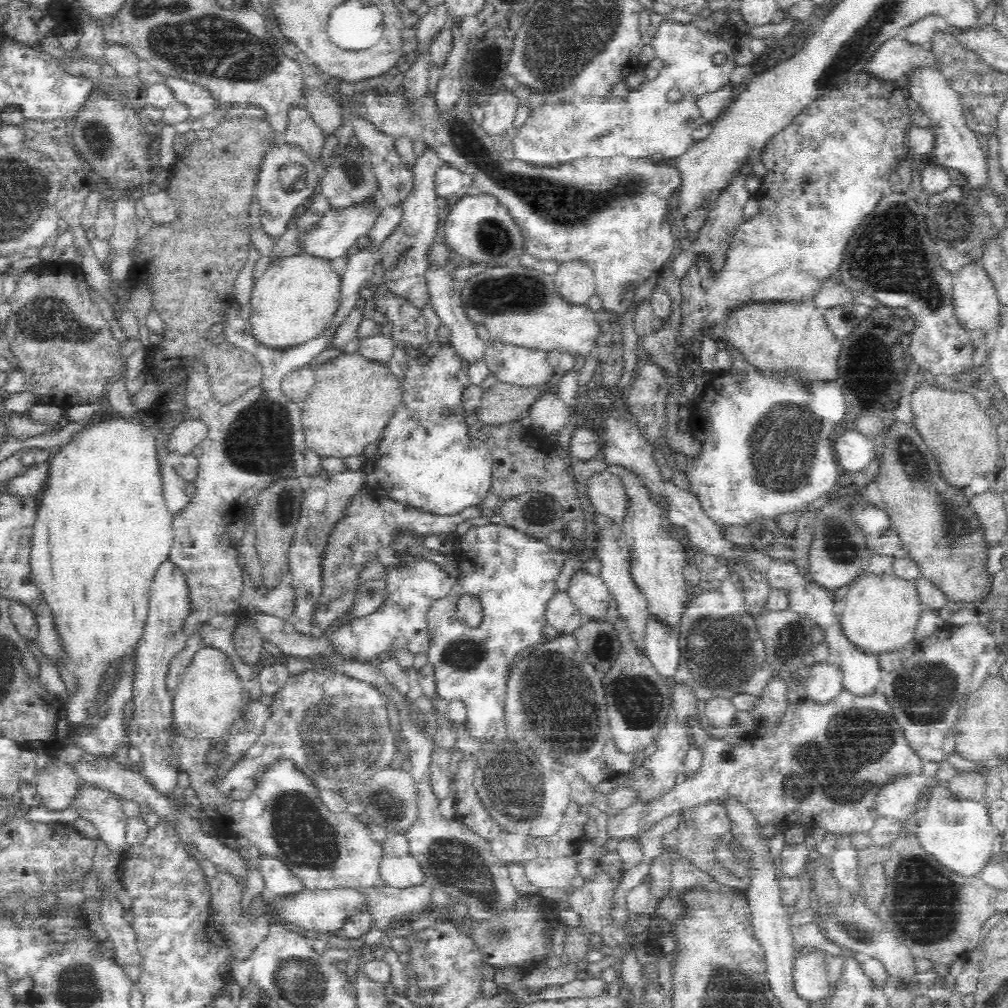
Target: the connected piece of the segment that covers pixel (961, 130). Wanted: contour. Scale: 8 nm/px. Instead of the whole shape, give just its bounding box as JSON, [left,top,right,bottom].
[908,66,990,196]

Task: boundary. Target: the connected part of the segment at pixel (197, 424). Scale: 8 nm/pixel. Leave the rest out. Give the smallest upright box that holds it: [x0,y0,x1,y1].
[165,417,206,456]

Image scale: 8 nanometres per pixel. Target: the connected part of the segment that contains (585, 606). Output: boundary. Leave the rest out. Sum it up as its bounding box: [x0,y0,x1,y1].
[567,568,609,624]

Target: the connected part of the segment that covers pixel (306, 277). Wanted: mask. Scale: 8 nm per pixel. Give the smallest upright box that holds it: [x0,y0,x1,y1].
[251,256,341,350]

